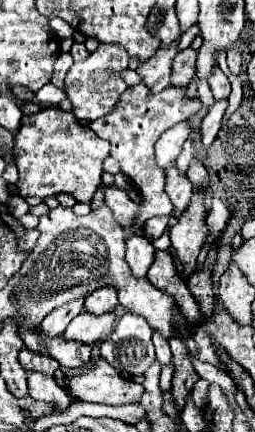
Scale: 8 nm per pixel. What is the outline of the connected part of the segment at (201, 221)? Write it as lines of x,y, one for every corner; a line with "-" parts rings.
195,191
193,197
191,197
191,203
187,205
187,209
183,211
183,215
177,219
177,223
175,223
175,225
171,227
171,231
169,231
171,243
173,243
173,247
177,249
177,259
185,265
183,277
185,277
185,273
191,273
191,271
195,269
197,255
199,255
203,243
207,241
207,235
209,235
207,215
209,215
209,207
207,207
207,203
205,203
205,193
203,193
203,191

